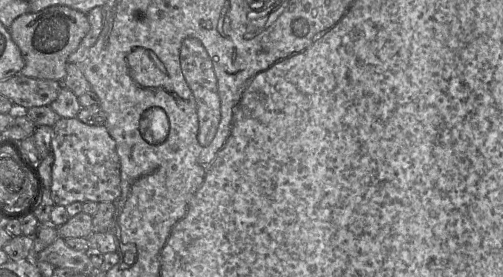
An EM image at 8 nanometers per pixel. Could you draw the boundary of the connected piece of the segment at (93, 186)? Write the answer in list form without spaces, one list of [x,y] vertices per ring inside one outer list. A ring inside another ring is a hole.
[[[77,117],[60,118],[52,128],[51,145],[54,162],[50,194],[54,204],[66,207],[74,202],[115,202],[121,194],[120,160],[116,142],[107,128],[85,124]]]

